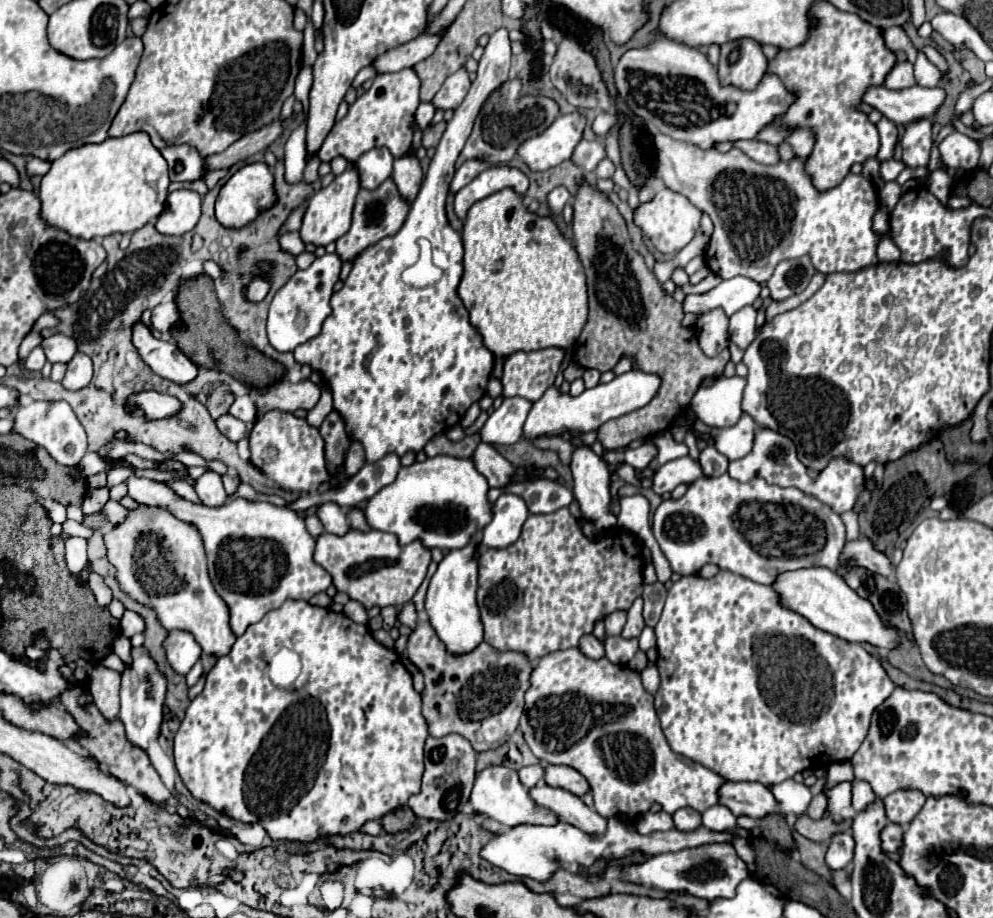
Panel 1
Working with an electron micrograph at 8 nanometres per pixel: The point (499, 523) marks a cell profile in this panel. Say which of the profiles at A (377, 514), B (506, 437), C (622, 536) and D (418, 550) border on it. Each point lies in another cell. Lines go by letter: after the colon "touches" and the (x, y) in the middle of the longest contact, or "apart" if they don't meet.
A: touches (489, 521)
B: apart
C: touches (510, 543)
D: apart

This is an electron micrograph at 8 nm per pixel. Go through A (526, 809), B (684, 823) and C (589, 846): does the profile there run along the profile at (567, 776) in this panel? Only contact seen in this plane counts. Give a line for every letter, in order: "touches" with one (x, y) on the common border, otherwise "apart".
A: apart
B: apart
C: apart

